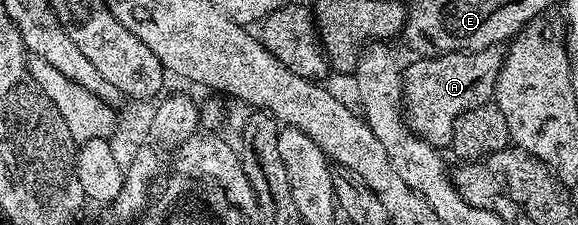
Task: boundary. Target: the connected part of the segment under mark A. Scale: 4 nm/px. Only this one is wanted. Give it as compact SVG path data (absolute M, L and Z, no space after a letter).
M490 47L482 48L479 52L446 52L442 56L413 59L404 77L404 99L406 119L417 136L441 150L451 145L454 122L457 118L466 110L474 110L479 104L487 104L493 99L502 63L501 53L496 51L495 47Z

